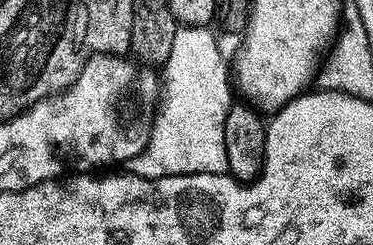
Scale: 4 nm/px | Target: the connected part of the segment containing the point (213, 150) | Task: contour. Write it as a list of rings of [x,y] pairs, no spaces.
[[[179,25],[172,40],[172,52],[164,61],[164,97],[154,115],[152,136],[144,152],[124,163],[125,173],[155,179],[181,174],[224,174],[229,171],[228,152],[224,148],[224,120],[232,105],[232,70],[226,67],[226,58],[218,47],[218,38],[210,29],[209,25]]]

